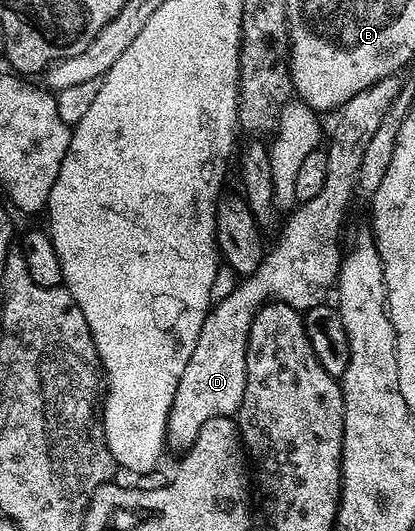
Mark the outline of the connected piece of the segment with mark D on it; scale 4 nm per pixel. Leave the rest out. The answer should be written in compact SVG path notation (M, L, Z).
M398 76L386 77L373 87L353 95L338 110L339 122L331 133L331 142L326 142L327 170L325 171L325 183L318 195L313 199L296 204L291 214L286 214L281 228L278 230L279 238L275 246L268 248L261 259L261 267L251 277L242 278L236 284L225 299L215 301L207 311L207 318L201 327L201 335L197 335L197 347L193 347L193 355L189 355L189 363L185 363L185 371L177 383L177 395L173 395L173 407L169 411L167 420L166 444L171 445L178 451L190 449L197 439L204 423L209 419L218 417L231 417L238 414L243 396L245 395L245 379L247 378L247 348L249 347L249 335L253 327L253 319L259 308L269 301L283 301L286 305L292 305L294 309L306 311L324 304L328 300L327 292L336 288L339 279L339 265L343 262L344 246L339 246L339 236L343 233L343 220L347 217L347 207L355 197L355 184L357 183L357 171L361 167L361 159L365 159L365 147L369 139L377 131L381 119L385 119L385 111L389 111L391 101L397 99L399 86Z

